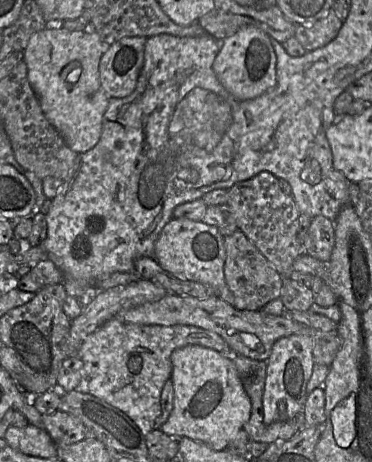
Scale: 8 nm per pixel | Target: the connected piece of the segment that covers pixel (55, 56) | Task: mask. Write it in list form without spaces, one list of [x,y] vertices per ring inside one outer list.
[[[45,28],[35,33],[24,49],[23,61],[27,64],[27,78],[45,117],[66,145],[78,154],[92,149],[102,133],[103,116],[109,97],[100,84],[99,64],[108,45],[95,31]]]

